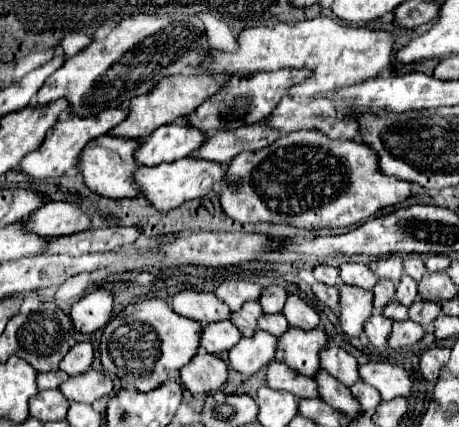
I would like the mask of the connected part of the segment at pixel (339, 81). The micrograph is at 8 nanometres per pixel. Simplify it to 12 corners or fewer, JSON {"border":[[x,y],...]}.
{"border":[[327,16],[247,28],[213,72],[309,68],[305,100],[395,72],[387,30]]}

